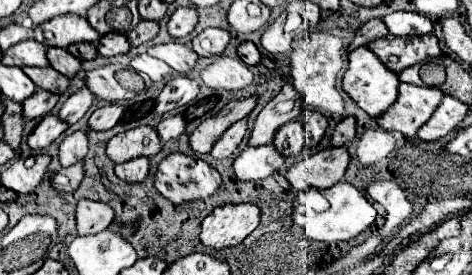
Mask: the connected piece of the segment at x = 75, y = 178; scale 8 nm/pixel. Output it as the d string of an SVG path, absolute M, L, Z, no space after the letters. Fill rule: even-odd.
M77 162L77 164L69 166L69 168L61 168L59 172L61 172L63 176L67 176L67 178L69 178L69 184L67 184L67 186L59 186L61 190L77 190L77 188L79 188L79 184L81 184L81 180L85 178L83 162Z

